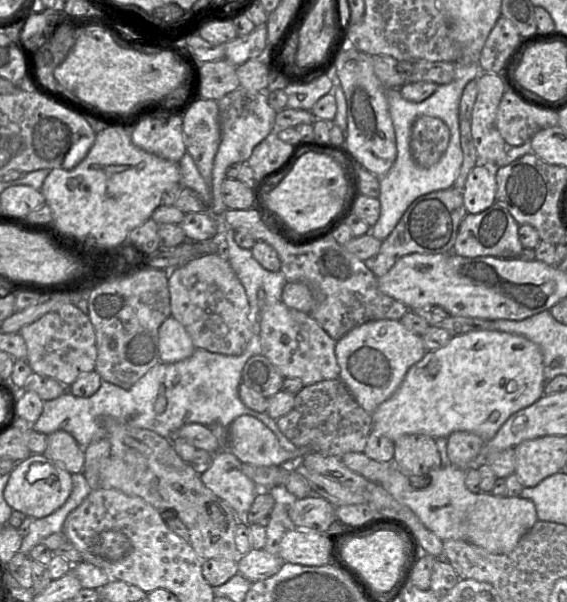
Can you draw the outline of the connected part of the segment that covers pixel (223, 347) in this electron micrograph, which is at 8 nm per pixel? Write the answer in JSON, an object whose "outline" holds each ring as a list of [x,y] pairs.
{"outline":[[[213,253],[193,259],[168,273],[168,285],[171,316],[185,327],[195,348],[224,355],[244,352],[253,335],[252,311],[245,289],[226,258]]]}

